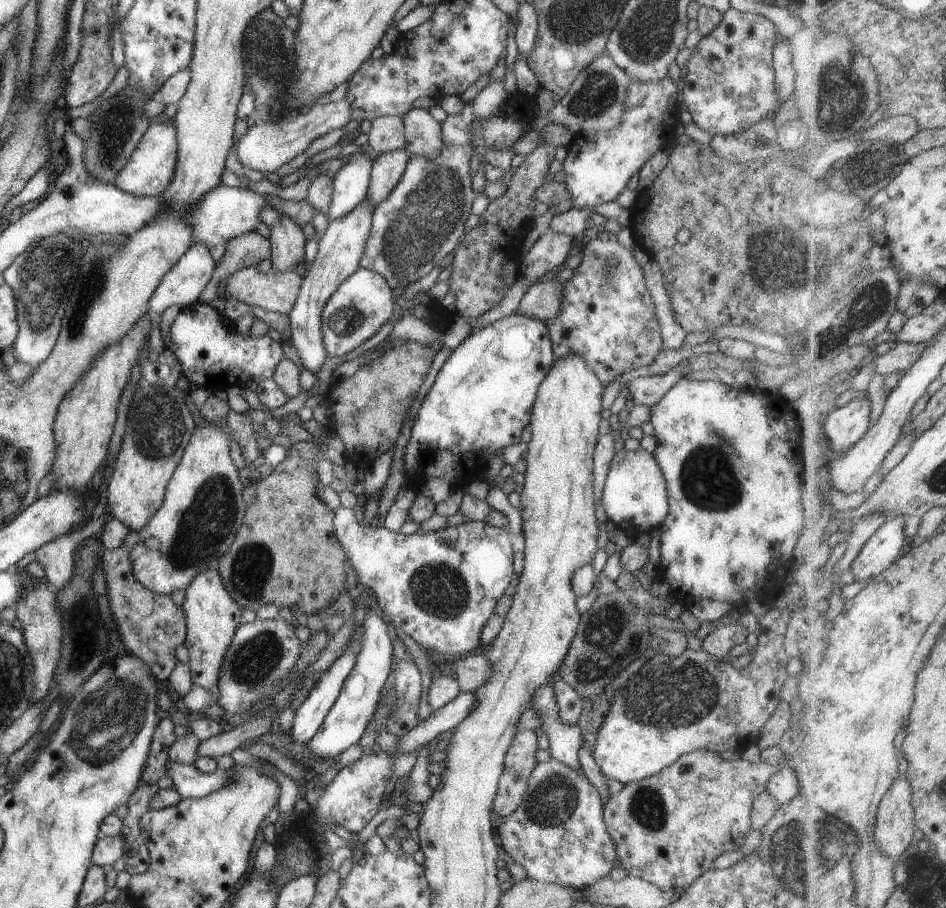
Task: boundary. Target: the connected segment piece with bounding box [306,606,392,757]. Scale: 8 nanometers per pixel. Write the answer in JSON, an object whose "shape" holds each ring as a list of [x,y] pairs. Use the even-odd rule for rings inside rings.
{"shape":[[[369,606],[364,607],[365,620],[362,622],[360,648],[355,657],[355,664],[341,685],[341,690],[321,721],[317,732],[308,740],[307,747],[311,754],[320,757],[333,757],[356,744],[366,724],[375,712],[382,695],[382,686],[391,668],[392,632]]]}

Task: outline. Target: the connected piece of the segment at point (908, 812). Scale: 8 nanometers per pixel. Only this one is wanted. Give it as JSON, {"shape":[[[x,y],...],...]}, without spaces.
{"shape":[[[906,772],[899,773],[895,784],[881,801],[876,820],[877,846],[895,862],[914,843],[916,808],[912,797],[912,784]]]}

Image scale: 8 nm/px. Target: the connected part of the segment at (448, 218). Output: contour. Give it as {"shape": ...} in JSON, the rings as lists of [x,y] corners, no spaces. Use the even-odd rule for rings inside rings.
{"shape":[[[469,101],[462,102],[459,113],[447,114],[440,122],[441,150],[434,157],[410,156],[398,183],[373,209],[369,236],[358,266],[381,275],[391,289],[405,287],[408,283],[414,283],[420,277],[429,274],[444,256],[454,250],[458,245],[459,236],[466,229],[465,220],[469,216],[474,197],[469,177],[469,158],[473,153],[470,124],[473,119],[472,104]]]}

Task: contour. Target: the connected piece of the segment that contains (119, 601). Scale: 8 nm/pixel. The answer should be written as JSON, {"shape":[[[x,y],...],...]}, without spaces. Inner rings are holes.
{"shape":[[[130,530],[117,548],[102,550],[101,566],[106,586],[106,600],[127,654],[143,661],[157,681],[165,680],[178,662],[173,650],[179,644],[184,644],[185,615],[181,606],[171,601],[170,595],[155,594],[134,578],[128,554],[137,541],[138,532]]]}

